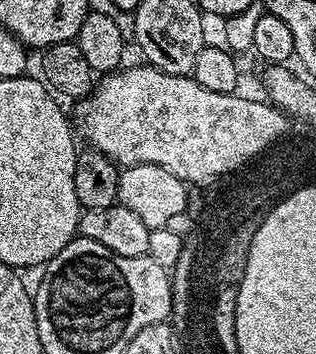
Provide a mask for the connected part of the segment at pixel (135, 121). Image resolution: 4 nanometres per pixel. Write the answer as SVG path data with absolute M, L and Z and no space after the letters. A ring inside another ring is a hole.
M126 66L121 70L115 70L103 75L95 83L90 95L81 101L82 132L86 135L87 140L85 143L119 165L136 166L137 164L155 164L156 166L164 166L164 170L169 170L171 174L176 174L176 178L186 181L187 185L197 186L206 183L208 180L216 180L220 176L229 175L231 172L244 168L255 158L263 155L275 141L287 135L287 133L285 134L286 123L288 123L286 113L281 112L280 109L274 107L273 104L267 102L265 99L249 100L248 97L242 96L243 94L216 94L212 90L204 90L204 86L197 84L190 76L173 76L167 72L161 72L159 68L141 67L129 68L129 66Z

